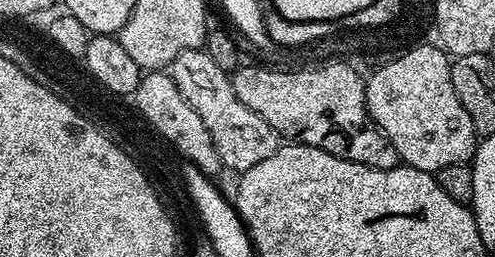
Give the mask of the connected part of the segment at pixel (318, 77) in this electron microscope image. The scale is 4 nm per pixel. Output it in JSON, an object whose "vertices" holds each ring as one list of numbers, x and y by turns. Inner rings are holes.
{"vertices":[[244,63,231,74,231,78,234,95,238,95,254,115,266,119,281,138,301,145,323,146,328,143,324,141,336,133,340,145,329,144,327,150,330,155,345,157,375,169,392,169,401,164,400,156,372,122,364,94,366,81,361,74,352,73,355,67,355,64,351,69,333,66,299,76,277,76,271,67,263,69,260,65]]}

